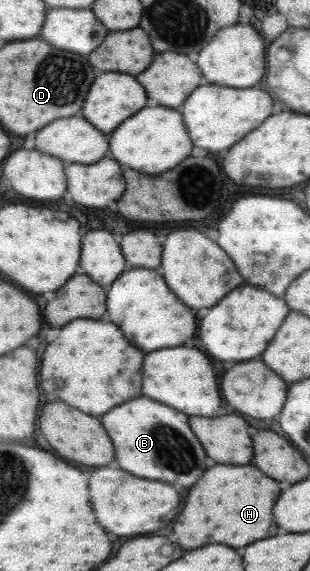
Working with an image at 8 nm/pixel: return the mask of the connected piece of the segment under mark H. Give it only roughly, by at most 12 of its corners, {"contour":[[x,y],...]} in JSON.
{"contour":[[214,465],[190,487],[172,533],[184,549],[276,535],[278,483]]}

